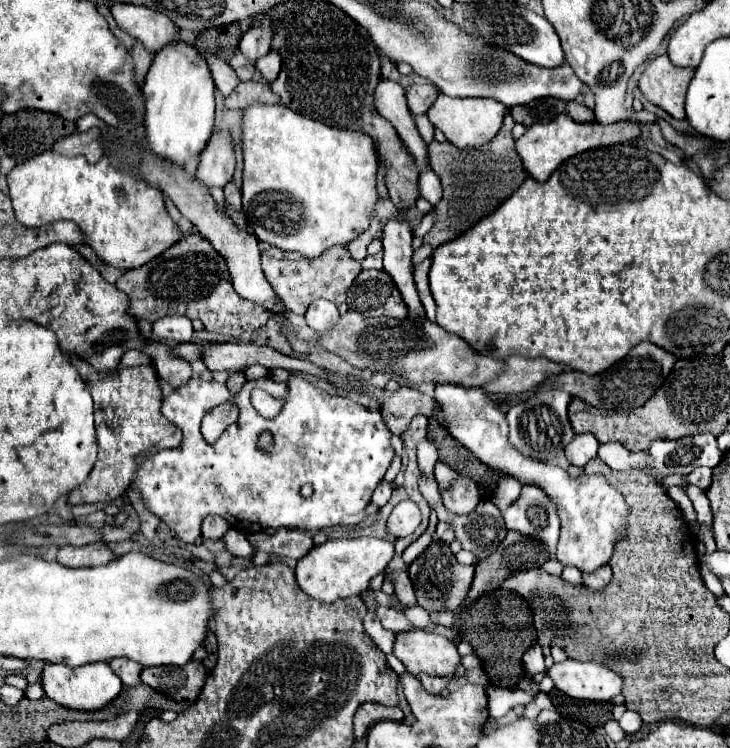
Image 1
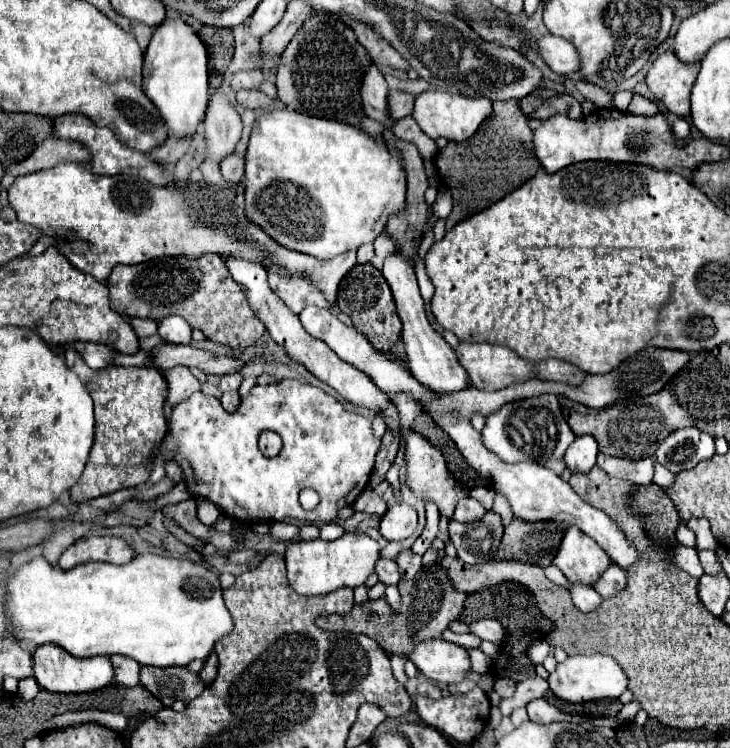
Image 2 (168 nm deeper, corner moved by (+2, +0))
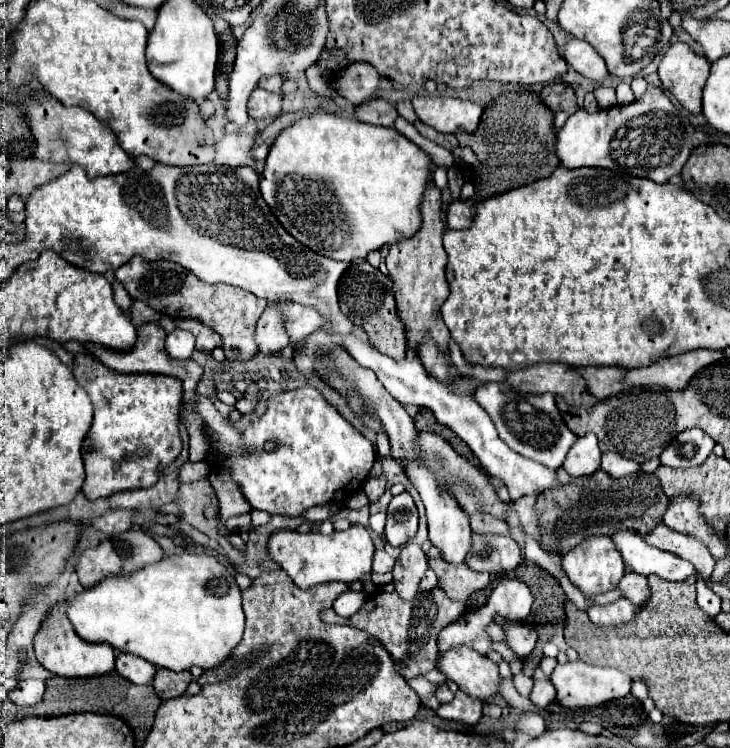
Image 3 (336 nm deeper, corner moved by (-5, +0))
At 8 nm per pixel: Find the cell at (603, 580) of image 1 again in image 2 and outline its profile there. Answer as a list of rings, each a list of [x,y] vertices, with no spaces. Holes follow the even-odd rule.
[[[611,564],[603,574],[601,578],[593,584],[595,592],[601,594],[603,598],[609,598],[613,594],[617,594],[621,588],[625,588],[625,570],[619,568],[617,564]]]

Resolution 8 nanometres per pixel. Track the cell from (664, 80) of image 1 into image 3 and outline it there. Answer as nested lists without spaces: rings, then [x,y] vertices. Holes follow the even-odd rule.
[[[674,42],[658,66],[662,86],[694,114],[702,112],[702,90],[708,80],[708,72],[710,62],[704,56],[698,56],[684,42]]]

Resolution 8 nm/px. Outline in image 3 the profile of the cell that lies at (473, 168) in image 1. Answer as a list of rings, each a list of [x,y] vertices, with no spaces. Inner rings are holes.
[[[504,92],[484,108],[476,132],[456,132],[458,144],[472,148],[482,164],[480,184],[474,180],[476,194],[488,198],[550,176],[560,164],[552,122],[554,112],[542,102],[540,94]]]

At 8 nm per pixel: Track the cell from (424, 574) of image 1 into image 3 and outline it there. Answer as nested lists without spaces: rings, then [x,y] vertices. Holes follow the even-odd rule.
[[[436,588],[432,592],[418,592],[416,600],[410,602],[402,602],[394,592],[390,594],[380,592],[376,596],[370,596],[362,604],[362,608],[350,618],[342,618],[332,608],[328,608],[322,612],[322,620],[326,624],[348,624],[364,630],[368,636],[376,638],[388,650],[400,676],[404,680],[412,680],[436,668],[438,634],[442,628],[452,624],[452,620],[458,620],[462,614],[464,614],[464,604],[450,600],[444,590]]]

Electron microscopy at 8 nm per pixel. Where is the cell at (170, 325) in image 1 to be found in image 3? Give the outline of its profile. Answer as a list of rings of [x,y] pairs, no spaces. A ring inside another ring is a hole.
[[[172,330],[166,336],[166,350],[176,360],[186,360],[194,352],[194,336],[186,330]]]

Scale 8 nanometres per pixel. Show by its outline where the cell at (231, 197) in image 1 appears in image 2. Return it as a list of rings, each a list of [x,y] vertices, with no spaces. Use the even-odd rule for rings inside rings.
[[[233,154],[233,156],[229,156],[229,160],[221,162],[221,174],[223,174],[225,182],[239,184],[243,180],[243,164],[245,164],[243,158],[237,154]]]

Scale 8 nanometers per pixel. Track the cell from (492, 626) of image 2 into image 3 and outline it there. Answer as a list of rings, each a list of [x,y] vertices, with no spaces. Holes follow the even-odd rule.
[[[512,624],[506,628],[506,644],[518,656],[528,656],[536,646],[536,630],[526,624]]]

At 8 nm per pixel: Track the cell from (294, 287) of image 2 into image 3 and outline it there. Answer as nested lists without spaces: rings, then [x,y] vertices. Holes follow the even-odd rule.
[[[278,302],[268,304],[264,314],[260,316],[256,328],[256,344],[264,354],[276,354],[290,344],[288,334],[284,332],[284,320],[278,312]]]

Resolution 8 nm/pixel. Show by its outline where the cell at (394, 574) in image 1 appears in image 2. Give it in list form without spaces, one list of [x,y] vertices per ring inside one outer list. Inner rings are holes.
[[[379,558],[379,562],[375,564],[375,574],[379,576],[379,580],[381,580],[383,584],[393,584],[393,586],[397,586],[399,580],[401,580],[401,574],[399,574],[399,568],[397,568],[397,562],[395,562],[395,560]]]

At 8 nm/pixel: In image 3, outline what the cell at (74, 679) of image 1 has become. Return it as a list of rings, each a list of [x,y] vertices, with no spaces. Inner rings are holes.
[[[58,604],[54,606],[44,622],[40,624],[36,636],[34,636],[34,652],[38,662],[50,670],[52,674],[58,676],[66,676],[66,678],[86,678],[86,676],[102,676],[114,670],[114,648],[110,644],[92,644],[82,640],[80,636],[76,636],[76,630],[72,628],[72,624],[68,622],[66,614],[66,606]]]

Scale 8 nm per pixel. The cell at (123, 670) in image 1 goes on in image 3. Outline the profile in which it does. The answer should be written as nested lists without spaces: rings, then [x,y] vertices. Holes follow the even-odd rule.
[[[122,652],[116,656],[116,670],[120,676],[134,684],[150,684],[158,668],[140,656]]]

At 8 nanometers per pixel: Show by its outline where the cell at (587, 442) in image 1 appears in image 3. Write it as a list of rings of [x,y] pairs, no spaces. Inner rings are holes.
[[[586,434],[576,440],[576,444],[570,448],[566,460],[564,460],[564,470],[578,478],[578,476],[590,476],[600,468],[600,448],[598,448],[598,438],[594,434]]]

